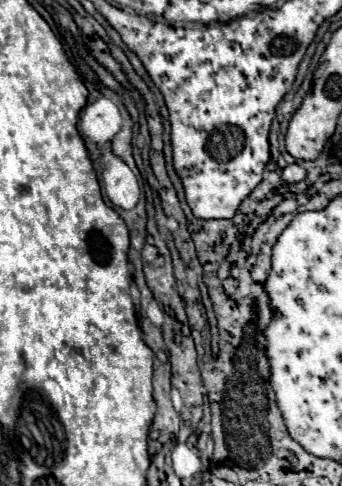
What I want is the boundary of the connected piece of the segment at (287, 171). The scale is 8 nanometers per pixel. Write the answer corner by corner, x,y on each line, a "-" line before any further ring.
288,164
286,168
282,169
282,178
286,182
300,182
300,180
304,180
304,176
306,176
306,172
298,164

